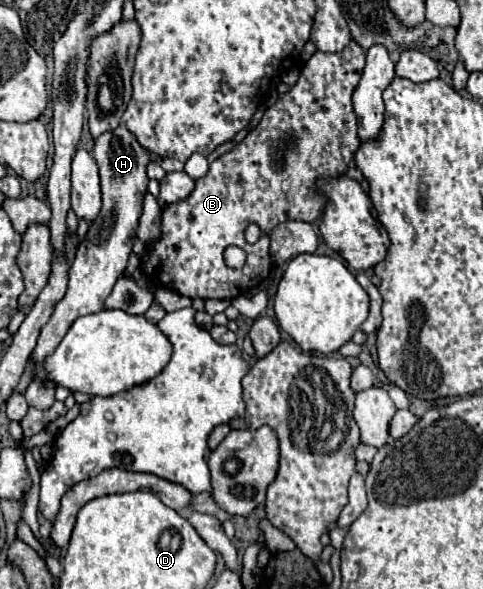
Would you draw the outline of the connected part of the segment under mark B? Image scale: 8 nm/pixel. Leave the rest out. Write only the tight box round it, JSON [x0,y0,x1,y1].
[141,41,365,299]

